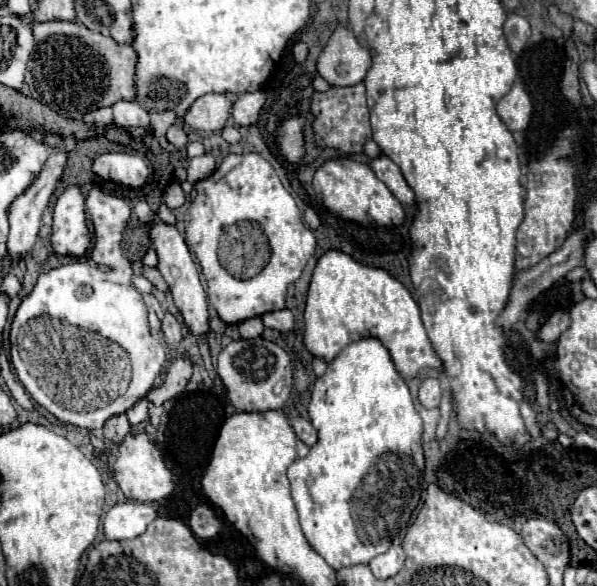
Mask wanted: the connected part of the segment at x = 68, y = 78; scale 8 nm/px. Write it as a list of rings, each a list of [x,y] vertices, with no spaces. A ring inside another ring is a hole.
[[[53,19],[53,21],[45,21],[45,23],[33,23],[31,29],[35,35],[35,43],[37,43],[37,55],[31,57],[31,61],[27,63],[25,83],[27,83],[33,99],[45,103],[59,115],[81,121],[83,115],[89,111],[113,105],[117,101],[131,101],[135,97],[135,83],[133,83],[135,51],[131,45],[117,43],[111,37],[95,33],[79,21]]]

